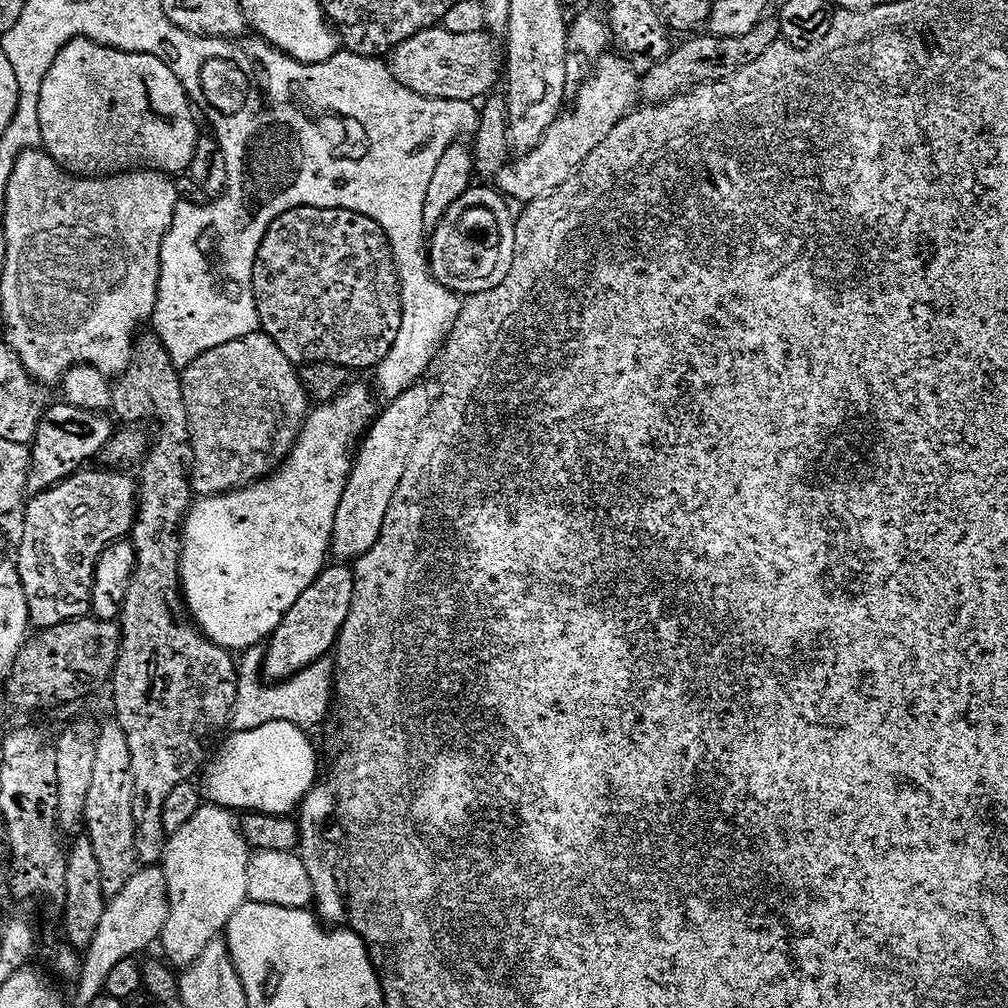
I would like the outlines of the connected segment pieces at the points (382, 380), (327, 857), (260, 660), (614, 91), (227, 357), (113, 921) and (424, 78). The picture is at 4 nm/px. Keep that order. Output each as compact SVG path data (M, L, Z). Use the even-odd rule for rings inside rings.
M400 256L394 258L395 272L399 278L399 296L402 302L402 327L398 330L397 341L391 347L390 354L377 365L374 375L378 386L377 393L391 402L402 396L412 387L419 385L421 378L435 365L445 341L453 332L454 323L461 313L463 301L461 297L448 288L442 288L438 281L432 278L431 257L424 259L424 272L404 272L400 268Z
M315 788L308 793L307 798L300 807L298 823L300 828L300 845L298 855L301 857L312 881L313 907L315 915L320 922L330 928L342 928L347 925L348 909L347 899L336 868L342 864L342 854L336 845L328 842L322 832L329 818L335 811L335 799L328 795L322 798L321 789Z
M261 647L247 649L238 664L239 690L238 698L235 700L235 710L232 712L233 729L236 732L249 732L256 730L259 726L269 725L270 722L291 722L300 720L298 704L304 702L304 698L312 696L314 690L300 690L300 686L314 684L314 665L304 669L298 675L285 682L264 682L262 675L265 651Z
M605 54L597 59L592 77L578 90L575 110L561 113L536 148L523 153L517 163L515 161L499 172L496 183L505 197L529 204L560 189L609 137L618 122L637 107L641 95L639 73L636 74L629 59L612 55Z
M257 330L254 332L249 332L247 336L244 337L243 340L231 340L230 342L226 342L222 346L218 346L214 350L210 350L207 356L200 356L190 365L189 368L183 369L182 372L183 377L183 385L184 385L184 398L185 398L185 406L188 411L188 426L190 429L190 455L195 460L195 467L192 469L191 473L191 485L192 491L195 493L197 497L200 498L211 498L214 496L223 496L225 493L230 492L238 492L241 488L246 488L251 484L255 484L261 480L267 480L269 476L272 475L273 472L276 471L277 468L280 467L281 464L284 463L285 460L288 459L288 456L294 450L294 446L298 442L300 438L300 431L304 429L304 424L308 421L308 414L310 411L310 401L308 395L306 394L306 390L302 386L302 382L300 381L300 373L298 371L297 365L294 365L290 362L290 358L286 358L286 354L282 354L282 350L278 350L278 346L275 342L272 341L269 336L264 335L263 331Z
M144 866L135 872L119 895L107 901L107 908L98 926L97 937L93 945L88 948L83 957L84 970L78 981L80 1000L84 1006L91 1006L104 992L106 978L110 978L110 970L118 966L118 962L139 957L152 943L159 941L164 934L164 927L168 922L168 879L164 877L163 867Z
M443 26L427 28L392 49L390 67L394 78L398 78L398 82L402 82L402 86L412 90L415 95L476 102L487 97L495 89L492 87L496 79L502 76L502 52L496 49L491 38L487 31L454 34Z

